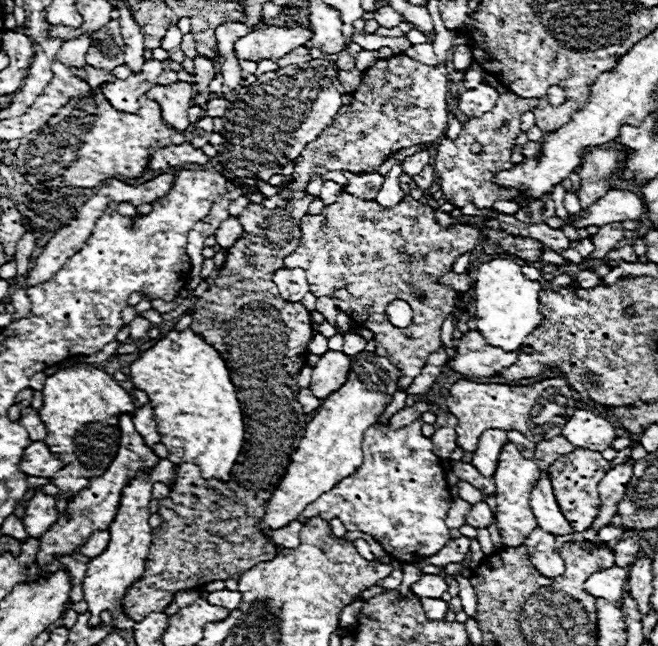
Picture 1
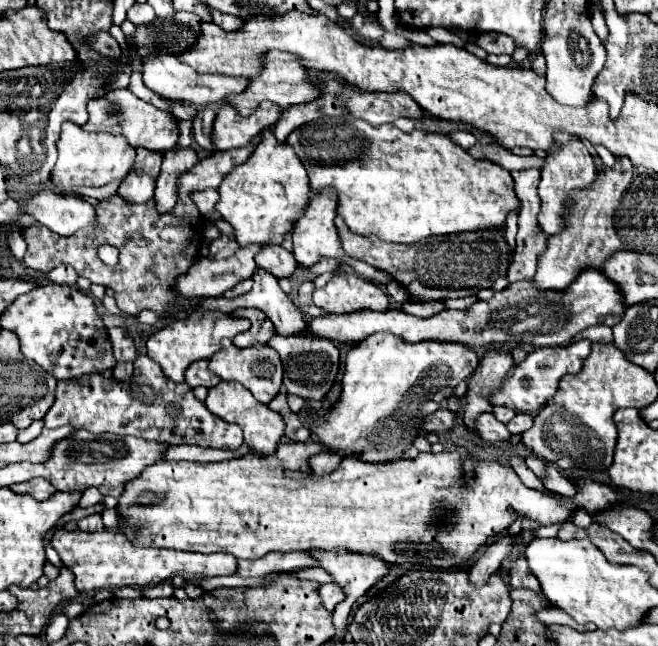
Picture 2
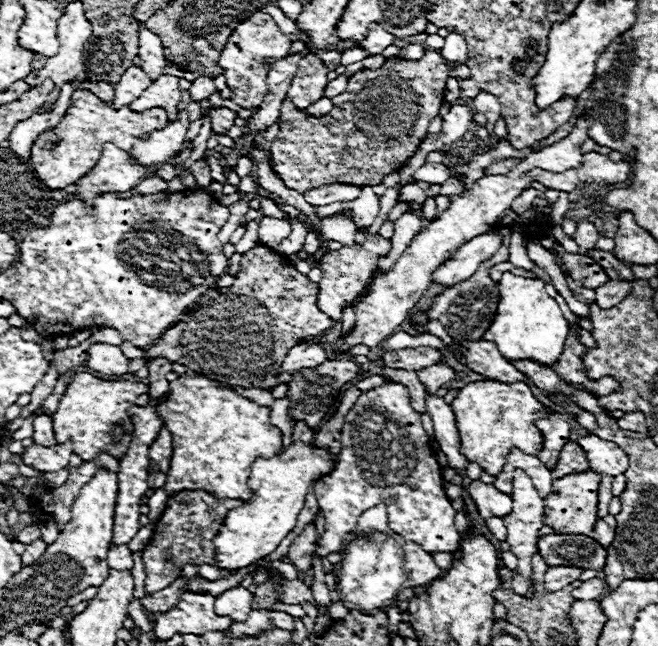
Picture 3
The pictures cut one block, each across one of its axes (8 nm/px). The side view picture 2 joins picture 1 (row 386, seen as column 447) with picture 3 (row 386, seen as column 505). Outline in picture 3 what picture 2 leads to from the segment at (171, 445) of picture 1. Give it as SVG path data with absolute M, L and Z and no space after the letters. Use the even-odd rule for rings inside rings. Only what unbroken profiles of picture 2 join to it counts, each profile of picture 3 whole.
M181 374L169 386L170 390L156 406L156 412L162 416L174 442L168 482L164 486L166 494L178 494L180 490L208 490L216 498L252 498L252 490L248 486L252 462L256 458L274 458L282 452L282 432L270 424L270 410L202 374Z

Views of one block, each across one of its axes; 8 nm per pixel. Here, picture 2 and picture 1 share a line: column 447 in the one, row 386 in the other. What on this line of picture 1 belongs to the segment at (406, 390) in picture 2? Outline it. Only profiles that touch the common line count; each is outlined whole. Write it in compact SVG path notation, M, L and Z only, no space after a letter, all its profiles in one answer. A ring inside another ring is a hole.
M366 350L352 356L352 370L346 384L322 400L322 406L306 426L298 450L292 454L284 478L266 506L266 516L260 520L264 534L298 520L308 504L312 504L320 494L332 490L336 482L350 476L360 466L362 434L378 422L384 408L390 404L392 394L398 390L398 376L400 370L386 356Z

